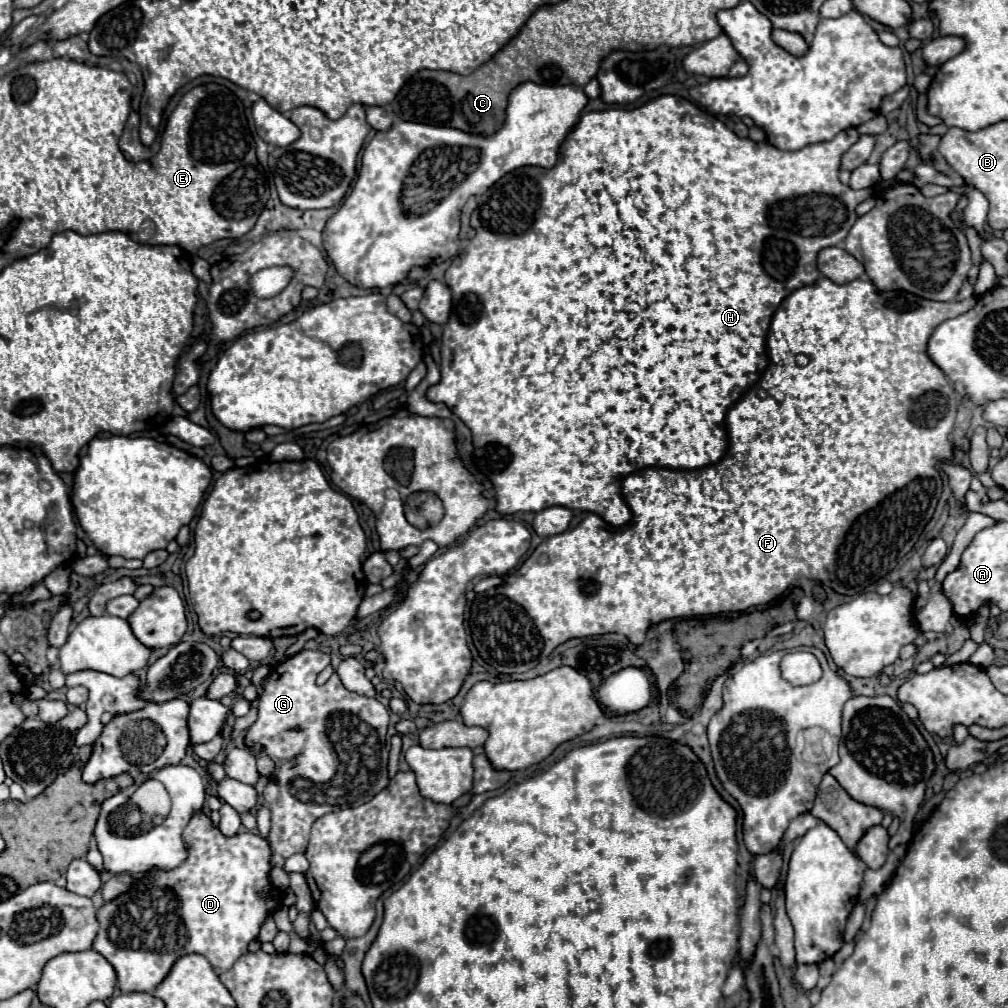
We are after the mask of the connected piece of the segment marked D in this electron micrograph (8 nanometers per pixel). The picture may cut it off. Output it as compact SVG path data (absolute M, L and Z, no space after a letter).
M197 812L183 830L183 842L189 848L189 856L181 866L173 870L149 870L125 894L119 894L97 910L99 932L93 940L93 950L113 964L121 992L153 992L183 954L203 954L213 968L221 972L229 970L247 952L249 942L259 936L267 916L281 906L281 892L269 880L271 848L259 834L241 832L225 838L209 816Z

